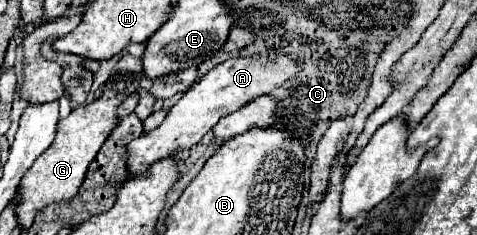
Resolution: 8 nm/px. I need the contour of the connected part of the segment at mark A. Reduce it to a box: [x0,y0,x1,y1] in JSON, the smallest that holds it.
[129,54,301,176]

